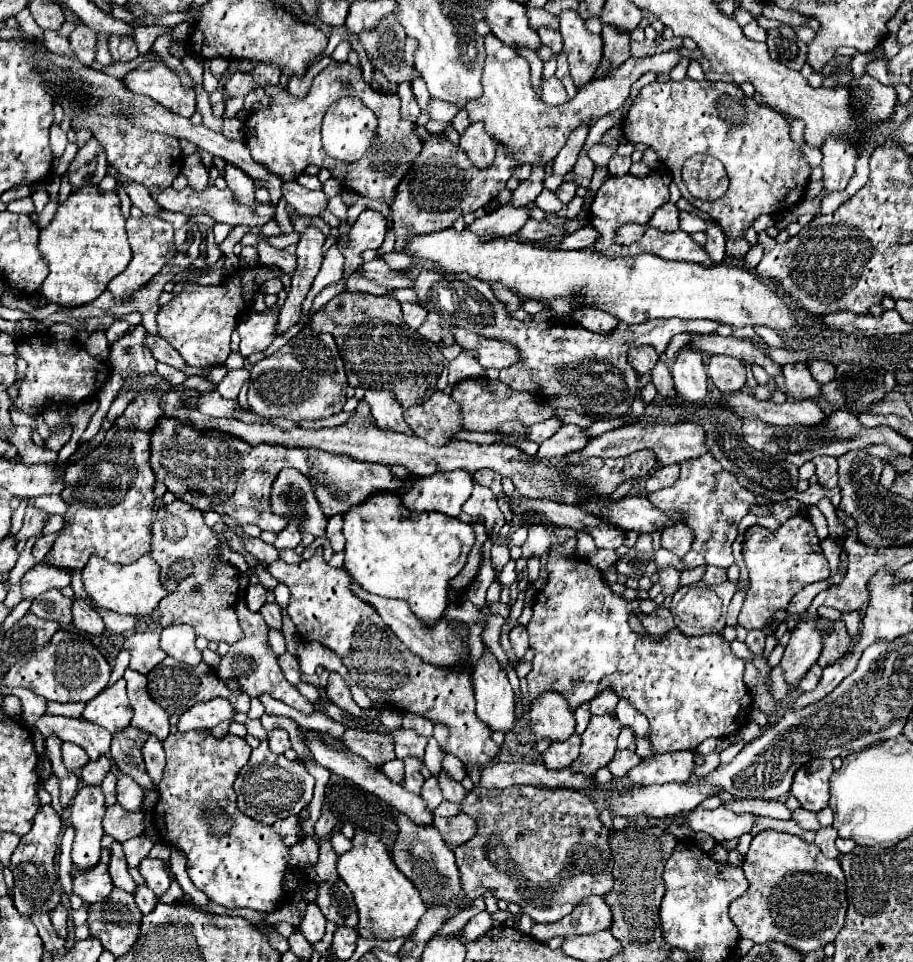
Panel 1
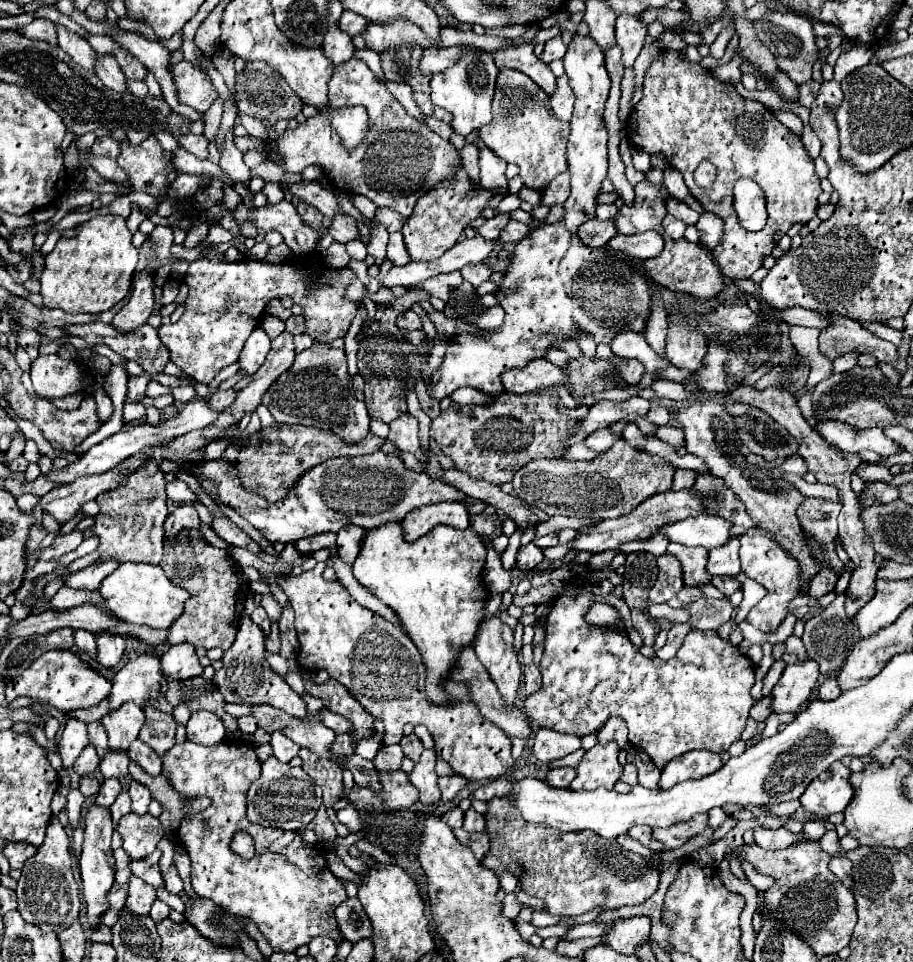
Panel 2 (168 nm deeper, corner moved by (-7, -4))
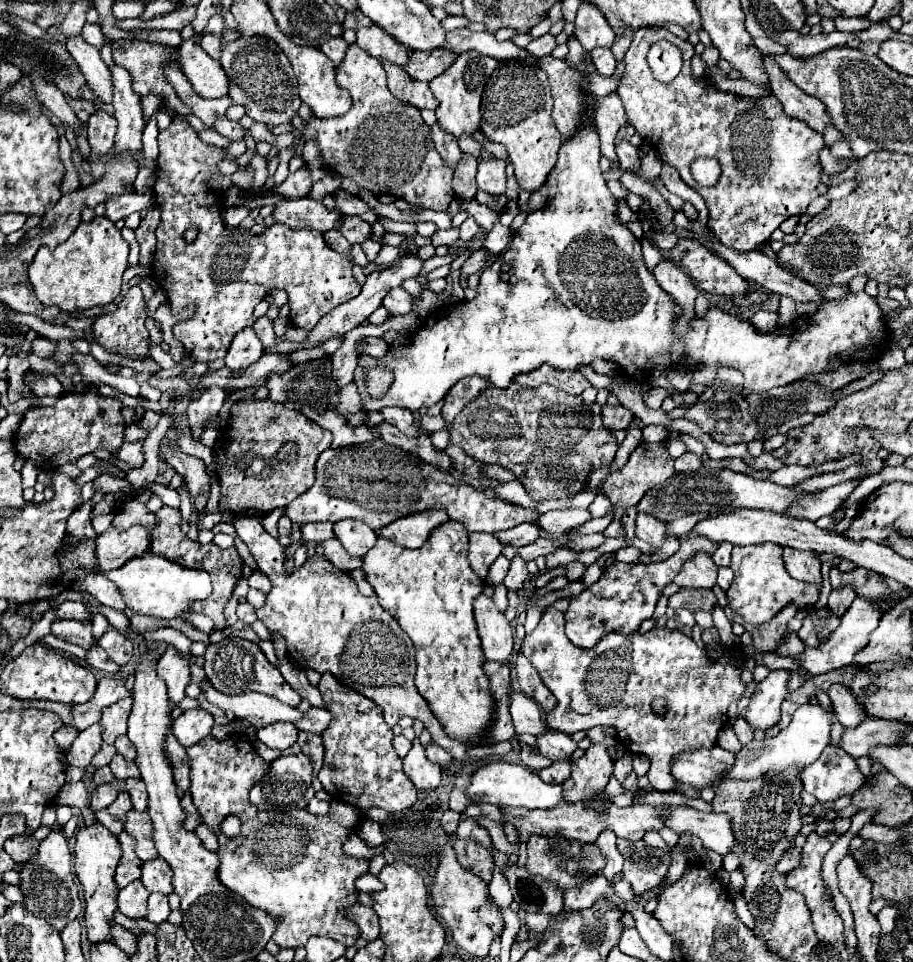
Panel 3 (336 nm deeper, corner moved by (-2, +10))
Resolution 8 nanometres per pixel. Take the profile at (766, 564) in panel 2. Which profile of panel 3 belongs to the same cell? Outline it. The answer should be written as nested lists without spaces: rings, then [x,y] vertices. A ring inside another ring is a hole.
[[[779,544],[733,546],[731,568],[735,572],[735,580],[733,580],[731,588],[727,590],[729,606],[751,624],[757,624],[757,626],[765,624],[789,602],[795,602],[799,608],[803,608],[807,604],[815,604],[819,600],[819,586],[817,584],[795,580],[785,570]]]

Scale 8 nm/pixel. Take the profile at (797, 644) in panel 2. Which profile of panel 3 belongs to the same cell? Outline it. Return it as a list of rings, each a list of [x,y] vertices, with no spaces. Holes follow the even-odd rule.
[[[787,632],[783,638],[785,640],[775,650],[777,654],[781,654],[781,656],[799,656],[799,654],[803,654],[805,644],[803,644],[803,640],[795,632]]]

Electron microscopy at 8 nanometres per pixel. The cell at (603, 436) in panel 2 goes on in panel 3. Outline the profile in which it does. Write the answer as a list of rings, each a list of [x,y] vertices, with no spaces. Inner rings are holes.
[[[609,404],[603,406],[601,410],[601,420],[603,420],[603,426],[609,428],[609,430],[625,430],[629,426],[633,418],[633,412],[627,410],[625,406],[619,406],[619,408],[613,408]]]

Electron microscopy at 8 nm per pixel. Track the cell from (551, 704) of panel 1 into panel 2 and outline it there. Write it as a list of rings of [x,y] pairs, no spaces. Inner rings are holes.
[[[540,728],[534,736],[534,756],[542,762],[552,762],[558,758],[564,758],[580,748],[580,738],[572,734],[560,734],[548,728]]]

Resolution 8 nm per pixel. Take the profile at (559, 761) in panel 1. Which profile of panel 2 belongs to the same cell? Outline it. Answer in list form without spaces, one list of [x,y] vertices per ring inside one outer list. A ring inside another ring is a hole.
[[[556,768],[546,774],[546,784],[552,788],[568,788],[574,778],[576,778],[574,768]]]

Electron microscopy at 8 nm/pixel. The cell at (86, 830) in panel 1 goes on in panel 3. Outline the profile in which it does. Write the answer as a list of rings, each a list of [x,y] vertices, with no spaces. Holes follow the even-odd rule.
[[[95,822],[91,826],[83,826],[79,828],[77,836],[75,836],[75,872],[79,882],[83,884],[83,892],[85,892],[85,926],[87,926],[87,938],[89,942],[103,942],[103,940],[111,940],[109,936],[109,922],[113,920],[113,912],[117,910],[115,904],[115,866],[121,858],[121,848],[117,838],[101,824]]]

